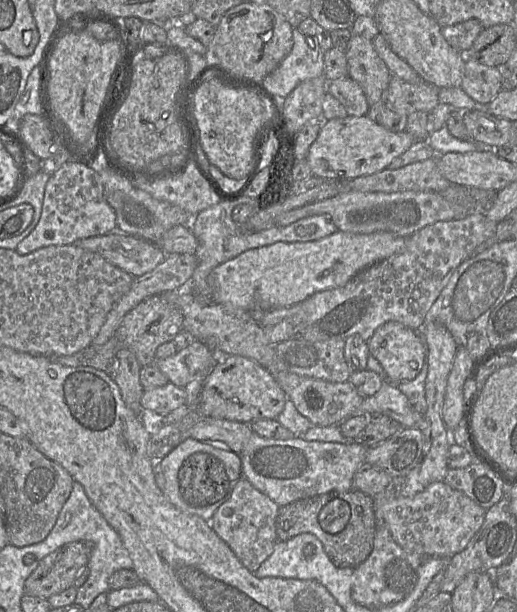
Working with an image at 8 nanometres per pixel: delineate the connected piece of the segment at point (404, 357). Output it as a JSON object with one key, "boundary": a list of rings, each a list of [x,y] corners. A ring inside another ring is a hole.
{"boundary":[[[388,321],[378,327],[367,346],[369,355],[379,362],[388,380],[394,384],[415,379],[426,359],[426,344],[420,330],[413,330],[397,321]]]}

